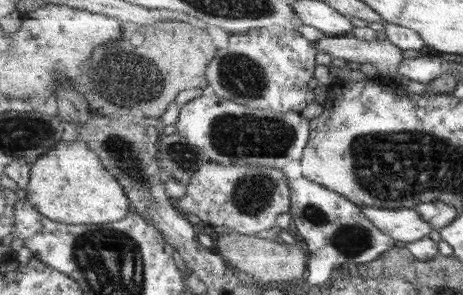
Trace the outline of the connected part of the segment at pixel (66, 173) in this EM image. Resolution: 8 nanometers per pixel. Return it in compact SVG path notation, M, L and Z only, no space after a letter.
M81 139L61 141L32 164L31 179L25 190L39 213L67 225L113 223L125 219L133 209L121 182L105 169L99 155Z

